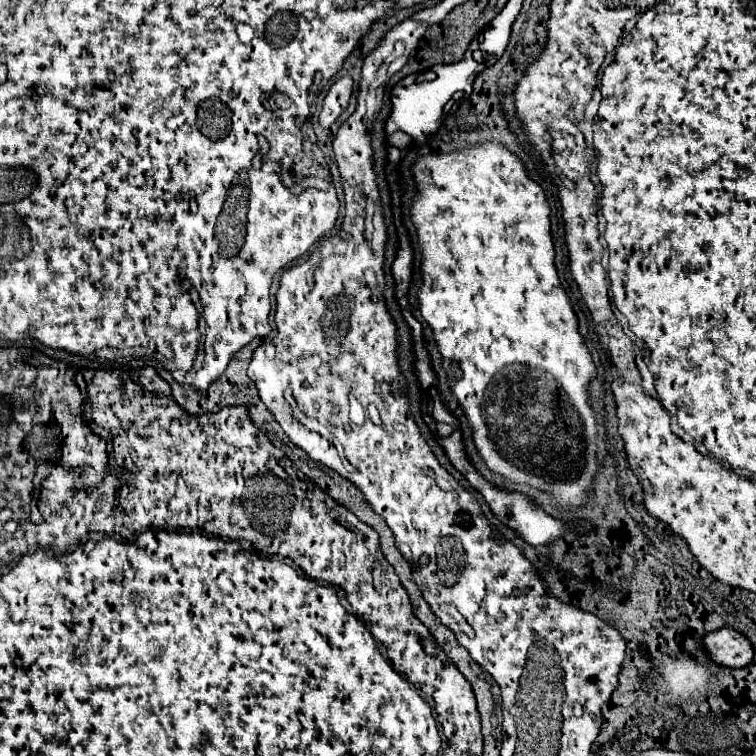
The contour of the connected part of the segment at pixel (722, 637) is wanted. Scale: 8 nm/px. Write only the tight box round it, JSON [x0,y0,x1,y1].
[704,627,754,667]

